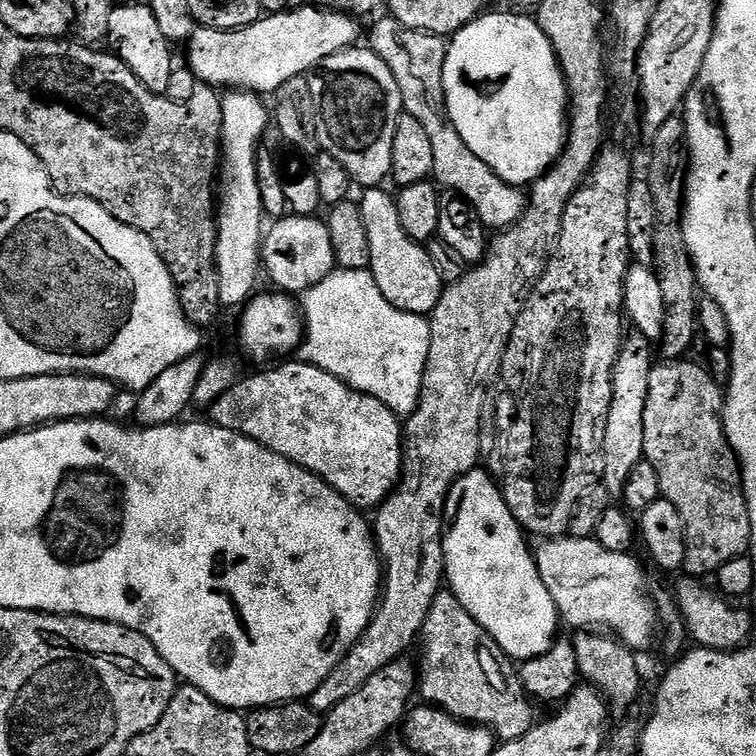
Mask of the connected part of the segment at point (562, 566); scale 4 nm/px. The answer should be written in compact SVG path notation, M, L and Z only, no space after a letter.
M570 535L559 538L548 538L539 549L535 549L536 565L540 571L542 582L546 582L546 590L550 590L550 598L554 598L554 606L559 619L564 620L572 630L588 630L595 626L607 630L616 639L633 650L648 648L658 640L658 621L656 606L652 603L649 589L644 588L644 572L638 561L628 552L606 550L595 538L583 540Z

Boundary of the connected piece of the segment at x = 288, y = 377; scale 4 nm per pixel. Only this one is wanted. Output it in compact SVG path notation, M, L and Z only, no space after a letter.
M310 362L303 363L284 364L281 368L272 368L269 372L258 373L257 376L245 375L243 378L237 380L233 388L226 390L224 394L213 402L210 409L210 415L212 415L210 416L211 423L226 430L234 430L251 440L256 440L262 446L274 450L274 454L278 454L282 458L286 458L290 462L302 466L306 471L312 472L315 476L321 476L334 491L342 494L342 498L346 498L352 504L356 505L357 508L361 510L375 510L379 508L387 496L396 489L396 485L400 483L400 463L404 460L401 421L378 398L356 392L353 388L348 387L347 384L342 383L338 378L334 378L334 374L330 374L326 370L314 366Z

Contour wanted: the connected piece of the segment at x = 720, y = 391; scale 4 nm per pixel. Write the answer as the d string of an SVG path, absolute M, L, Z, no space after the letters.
M692 358L664 360L652 365L650 378L648 379L648 393L646 394L646 414L642 414L644 459L650 462L650 466L654 466L654 471L658 474L661 497L670 501L677 508L678 514L682 518L682 526L686 530L686 558L684 559L683 571L687 575L697 578L711 577L723 564L730 562L730 558L738 558L745 555L749 551L748 547L751 546L752 540L754 540L754 534L750 530L750 510L746 502L744 483L740 477L740 463L736 461L736 455L733 454L730 442L724 433L724 417L722 415L724 411L724 394L725 389L722 387L721 381L716 380L703 363L702 365L695 364Z

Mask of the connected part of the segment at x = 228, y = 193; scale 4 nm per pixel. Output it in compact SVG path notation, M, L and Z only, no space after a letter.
M232 90L223 97L214 288L219 295L221 305L224 306L228 306L228 304L243 305L257 291L256 275L261 275L262 272L262 229L265 227L266 213L262 206L262 194L258 194L256 154L261 151L260 139L263 138L264 131L270 128L270 112L269 109L268 112L264 109L264 104L260 100L263 99L257 93L247 90Z

